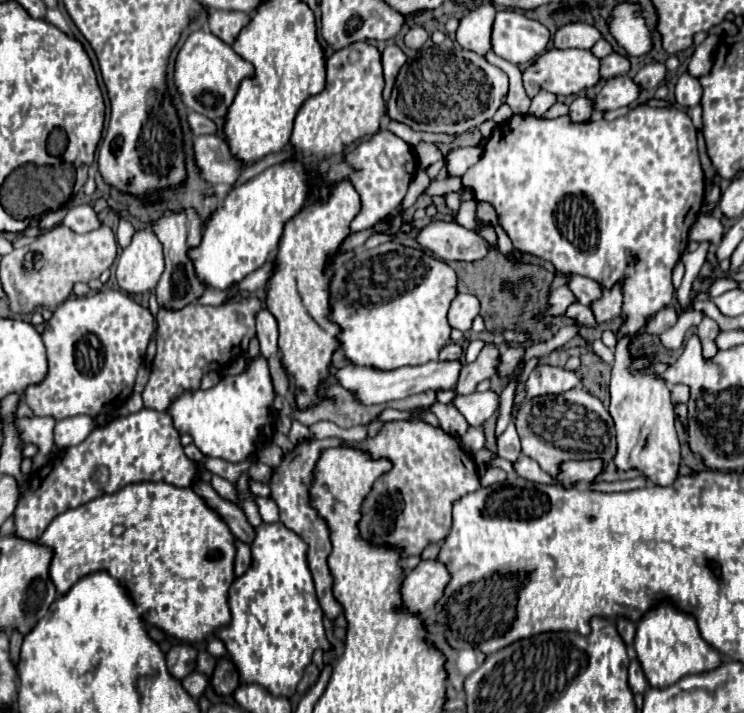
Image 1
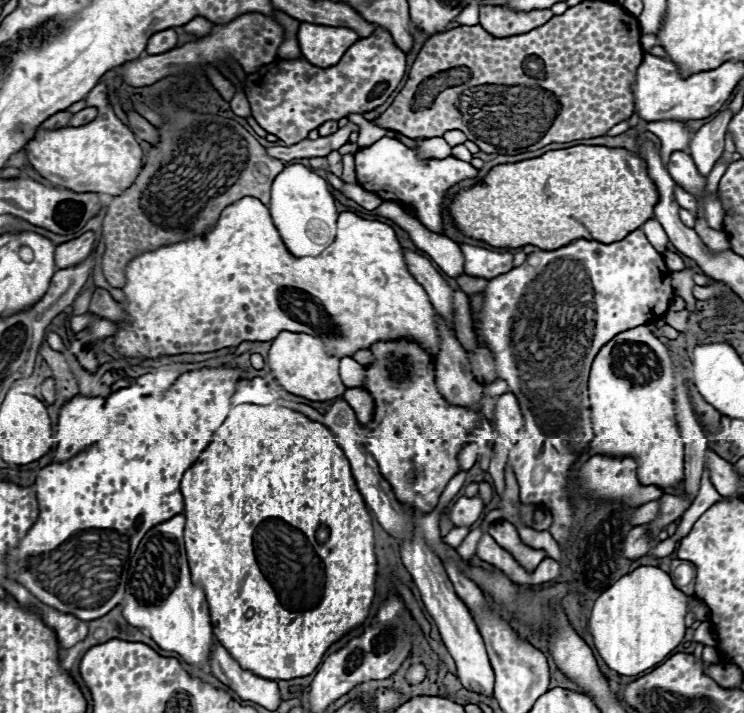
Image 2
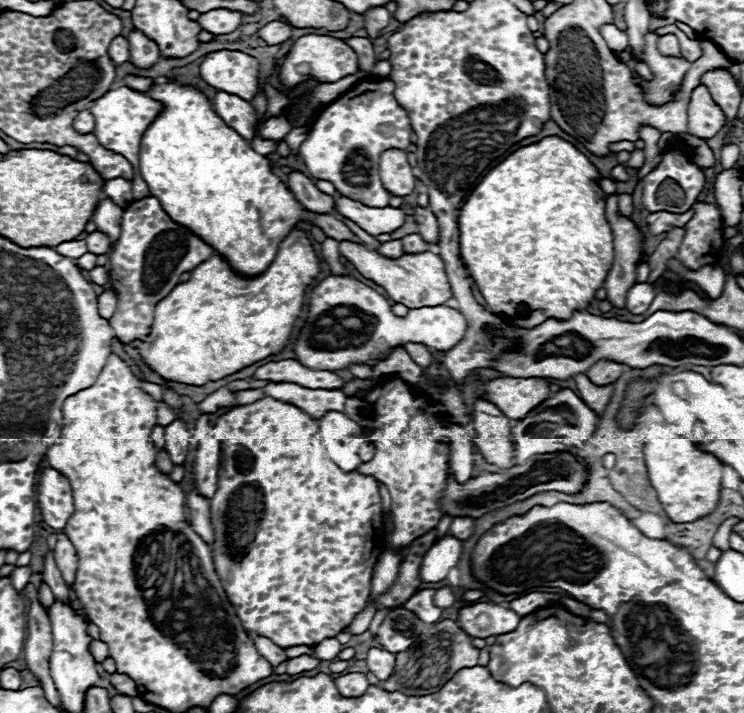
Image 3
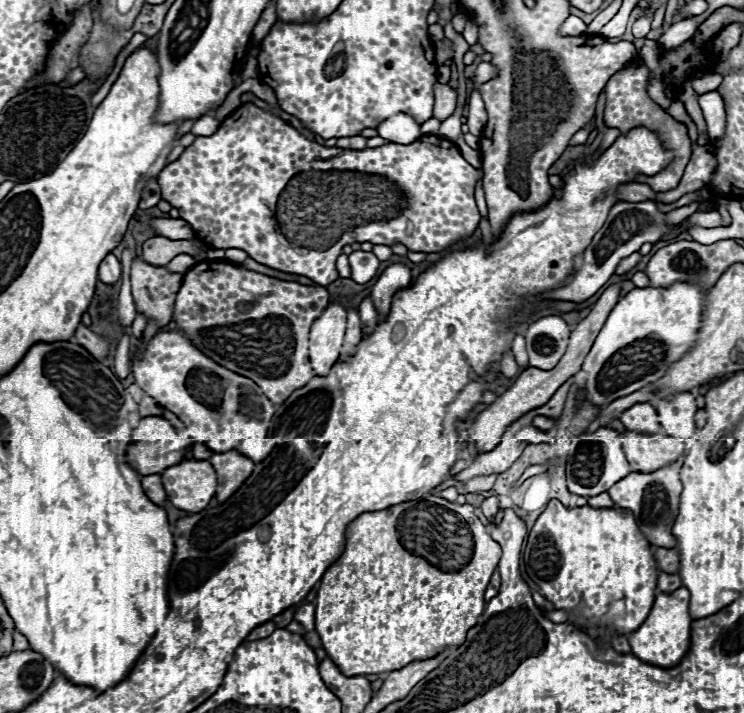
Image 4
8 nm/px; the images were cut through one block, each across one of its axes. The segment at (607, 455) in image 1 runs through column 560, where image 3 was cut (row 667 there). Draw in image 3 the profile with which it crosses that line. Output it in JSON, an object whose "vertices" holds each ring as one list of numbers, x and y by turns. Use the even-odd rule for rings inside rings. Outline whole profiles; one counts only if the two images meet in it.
{"vertices":[[442,620,428,626,428,630,412,644,408,650,396,654,396,664,388,680,382,682,384,690,398,690,408,696,420,696,420,694,434,694,448,682,458,670,464,666,476,666,478,664,480,650,474,648,472,636,468,636,454,620]]}

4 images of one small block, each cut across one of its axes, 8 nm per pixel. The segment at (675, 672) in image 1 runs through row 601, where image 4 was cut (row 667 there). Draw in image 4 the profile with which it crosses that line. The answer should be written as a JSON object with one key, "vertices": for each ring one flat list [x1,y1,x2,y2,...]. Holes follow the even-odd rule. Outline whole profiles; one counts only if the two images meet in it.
{"vertices":[[678,588,672,594,658,594,644,624,638,630,634,630,632,634,628,634,632,654,636,654,642,662,662,666,662,668,670,668,670,666,678,664,690,646,692,618,688,612,688,602,690,602,690,594,686,588]]}

